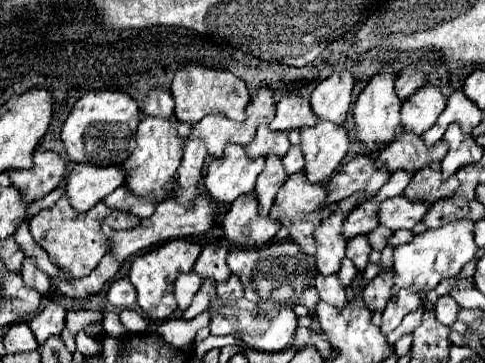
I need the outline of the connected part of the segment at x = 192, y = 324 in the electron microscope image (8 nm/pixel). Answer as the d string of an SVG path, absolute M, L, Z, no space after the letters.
M201 313L195 319L167 319L159 323L157 333L165 339L165 343L173 347L189 347L194 343L199 329L209 326L209 313Z

